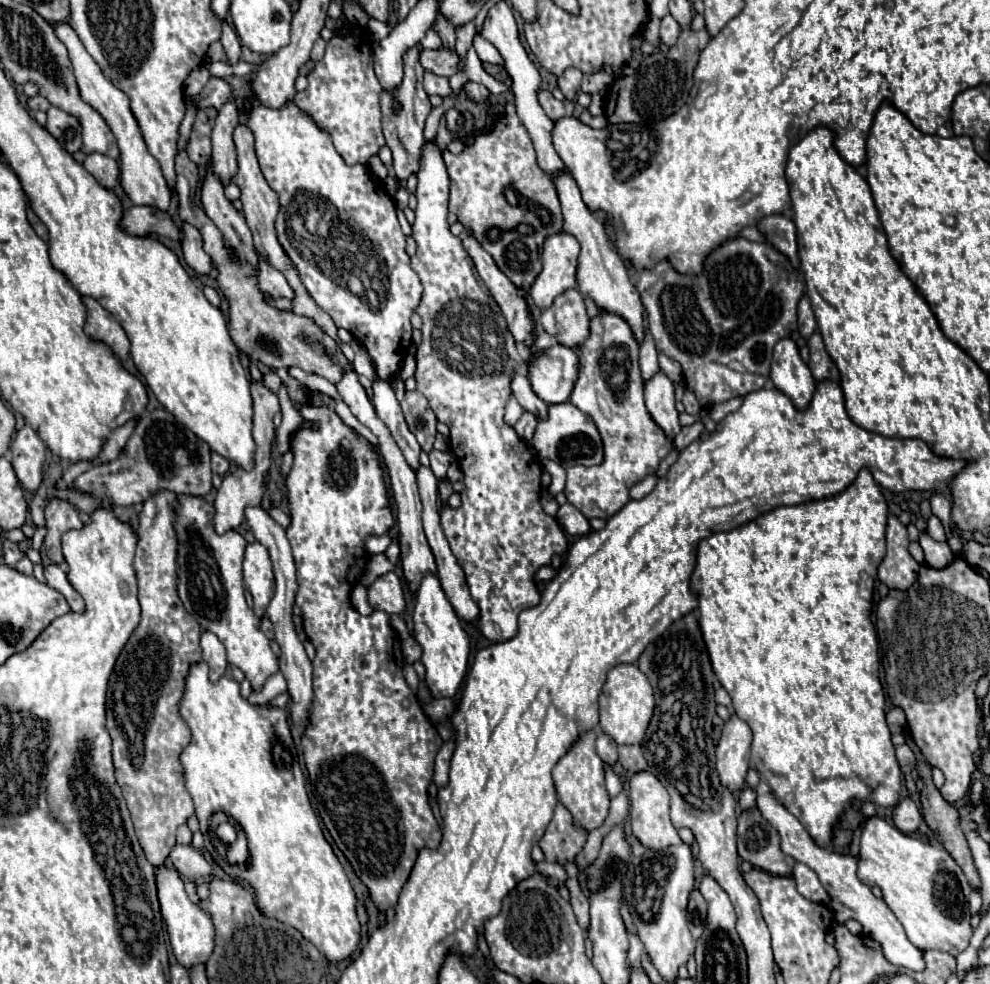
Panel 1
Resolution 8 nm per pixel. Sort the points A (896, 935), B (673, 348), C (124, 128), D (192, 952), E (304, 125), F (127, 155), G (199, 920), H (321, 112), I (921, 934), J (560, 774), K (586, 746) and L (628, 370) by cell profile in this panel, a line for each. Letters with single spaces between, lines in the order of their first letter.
A
B
C F
D G
E
H
I
J K
L

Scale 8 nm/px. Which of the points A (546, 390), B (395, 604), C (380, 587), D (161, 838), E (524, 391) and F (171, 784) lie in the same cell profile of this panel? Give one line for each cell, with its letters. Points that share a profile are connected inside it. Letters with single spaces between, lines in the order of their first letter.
A
B C
D F
E

